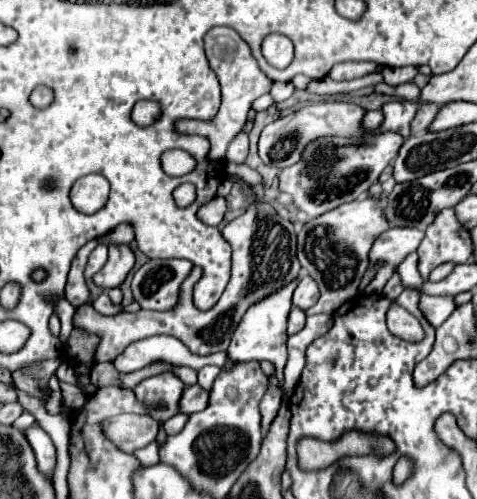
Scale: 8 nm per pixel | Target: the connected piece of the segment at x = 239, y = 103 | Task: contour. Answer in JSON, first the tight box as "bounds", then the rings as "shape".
{"bounds":[176,28,272,160],"shape":[[[212,28],[206,38],[206,56],[210,62],[210,68],[214,70],[214,74],[218,76],[221,86],[221,104],[218,114],[208,120],[208,122],[200,122],[194,119],[180,119],[176,122],[176,130],[180,134],[200,134],[204,138],[210,140],[210,158],[218,158],[224,160],[226,148],[232,142],[232,138],[244,128],[246,118],[248,118],[248,110],[252,106],[252,102],[266,94],[272,86],[272,82],[266,78],[266,74],[262,74],[262,70],[258,68],[256,58],[250,52],[250,46],[238,36],[236,30],[232,28]]]}

